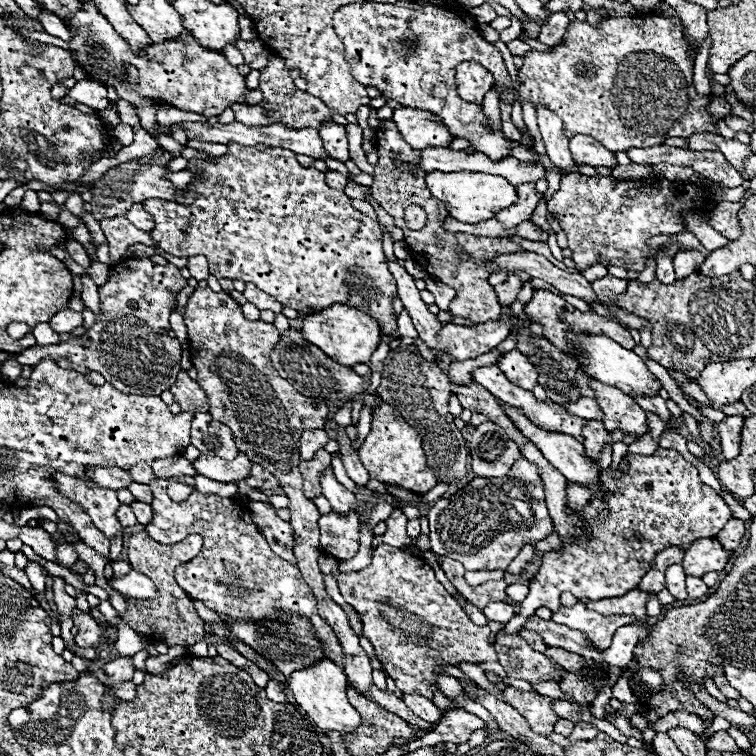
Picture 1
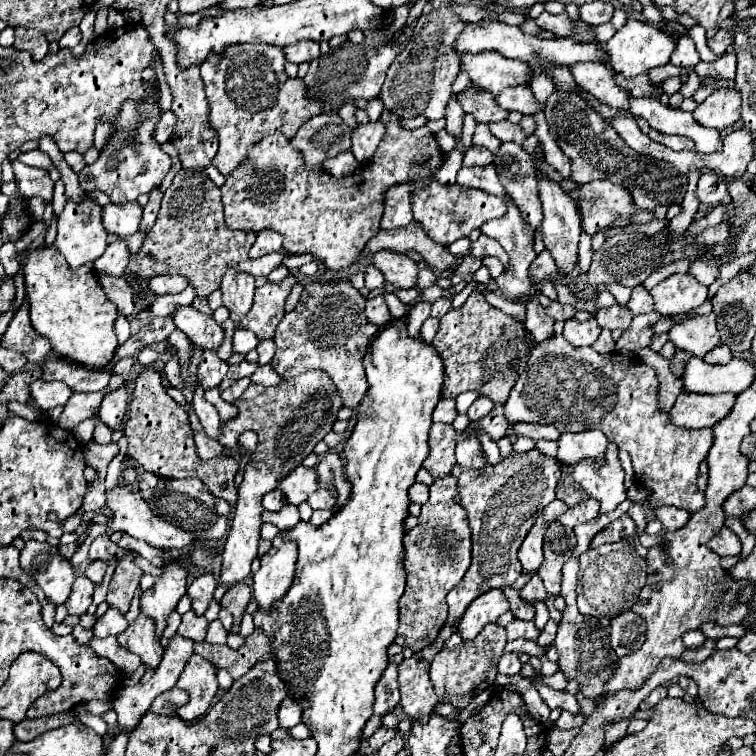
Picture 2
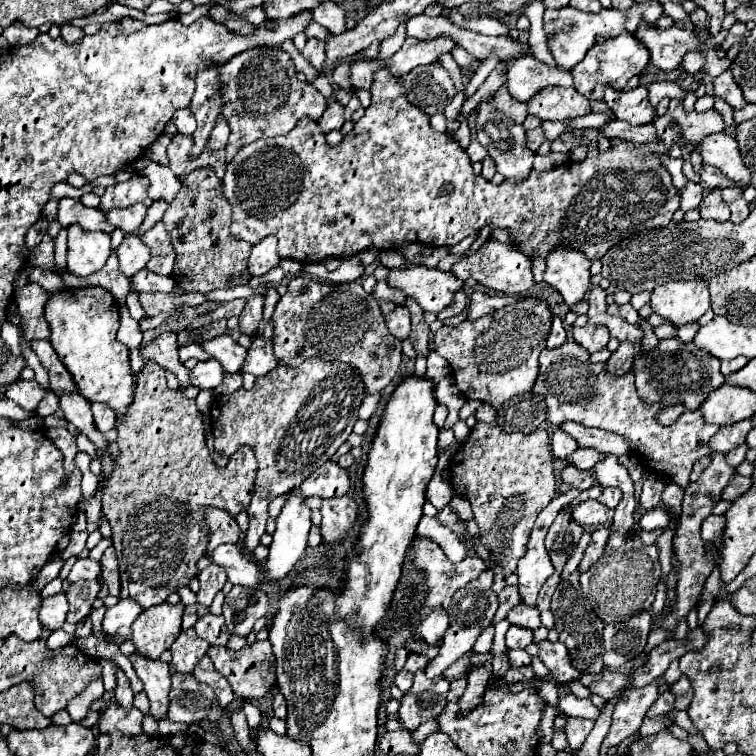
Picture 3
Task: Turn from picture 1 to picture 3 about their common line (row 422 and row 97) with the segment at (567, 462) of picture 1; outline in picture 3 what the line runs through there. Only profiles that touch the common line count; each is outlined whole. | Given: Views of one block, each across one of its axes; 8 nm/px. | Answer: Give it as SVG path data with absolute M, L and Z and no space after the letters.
M522 56L508 62L508 82L506 88L518 102L528 102L540 90L548 86L572 86L572 74L568 70L550 68L534 56Z

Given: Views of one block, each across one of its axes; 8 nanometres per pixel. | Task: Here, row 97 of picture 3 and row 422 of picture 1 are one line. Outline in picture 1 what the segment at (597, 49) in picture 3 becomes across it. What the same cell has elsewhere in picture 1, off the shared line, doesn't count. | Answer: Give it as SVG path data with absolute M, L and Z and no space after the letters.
M586 420L582 436L584 436L586 454L594 462L598 462L598 456L604 450L604 446L608 446L612 442L612 432L608 432L600 420Z

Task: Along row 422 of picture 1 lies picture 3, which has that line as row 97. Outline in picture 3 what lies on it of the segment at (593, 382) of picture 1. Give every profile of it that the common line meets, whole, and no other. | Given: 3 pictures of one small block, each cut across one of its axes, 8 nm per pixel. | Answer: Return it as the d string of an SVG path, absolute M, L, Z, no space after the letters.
M608 86L604 90L604 102L618 120L626 120L632 126L650 124L656 118L656 108L648 102L646 86L638 86L630 92L618 92Z

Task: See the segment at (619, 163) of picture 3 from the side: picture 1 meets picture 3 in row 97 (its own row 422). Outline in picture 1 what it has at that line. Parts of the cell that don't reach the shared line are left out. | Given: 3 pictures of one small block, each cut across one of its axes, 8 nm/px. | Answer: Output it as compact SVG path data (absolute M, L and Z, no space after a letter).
M380 404L380 408L374 410L370 434L366 436L364 444L360 446L358 456L360 456L360 462L364 464L364 468L370 472L370 476L384 484L398 484L398 486L418 492L418 494L424 494L438 484L438 478L426 466L426 454L422 450L420 436L388 404Z

